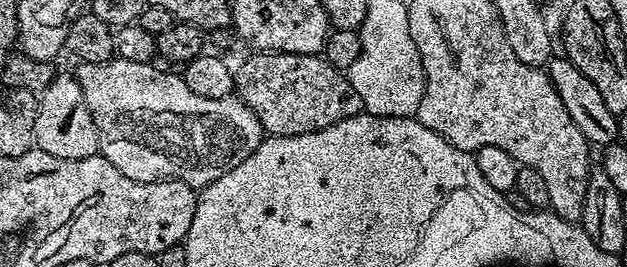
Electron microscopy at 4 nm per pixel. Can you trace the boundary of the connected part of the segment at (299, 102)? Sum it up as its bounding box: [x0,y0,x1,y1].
[235,51,362,136]

